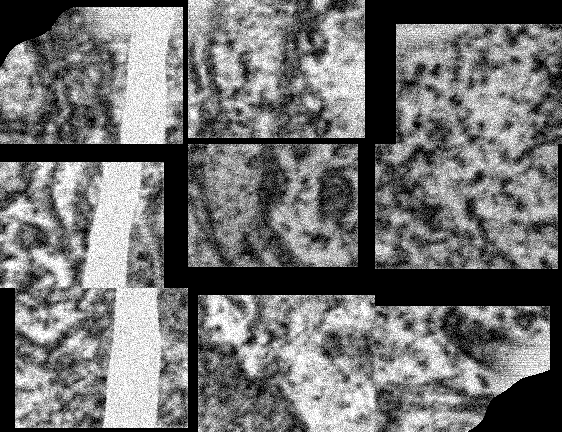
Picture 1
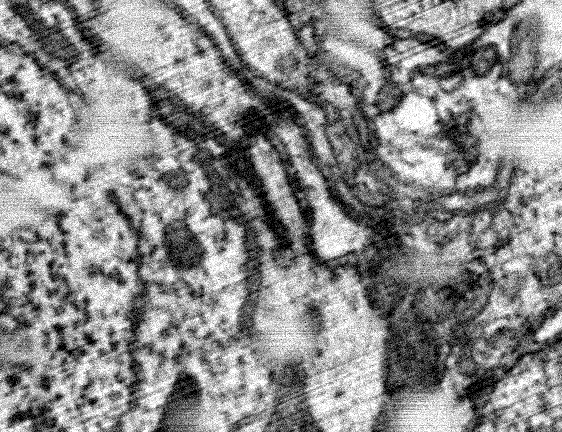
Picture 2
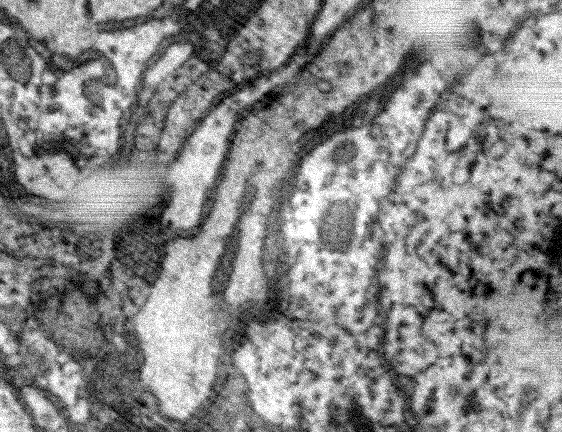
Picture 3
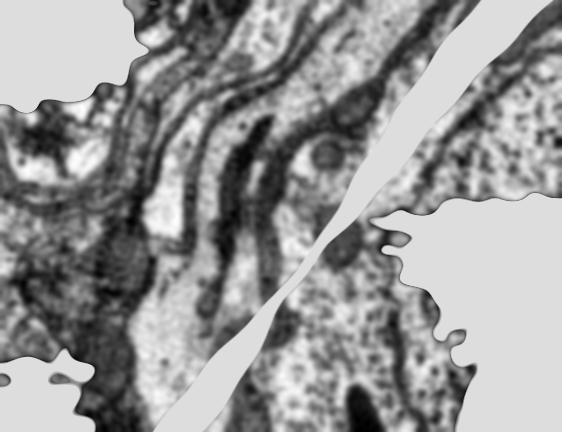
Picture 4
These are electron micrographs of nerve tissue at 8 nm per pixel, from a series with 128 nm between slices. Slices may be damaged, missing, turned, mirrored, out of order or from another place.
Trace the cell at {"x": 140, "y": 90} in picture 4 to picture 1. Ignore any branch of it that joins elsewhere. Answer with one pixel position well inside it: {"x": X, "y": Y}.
{"x": 63, "y": 190}

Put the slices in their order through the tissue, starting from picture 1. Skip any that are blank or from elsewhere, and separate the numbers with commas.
1, 2, 4, 3

